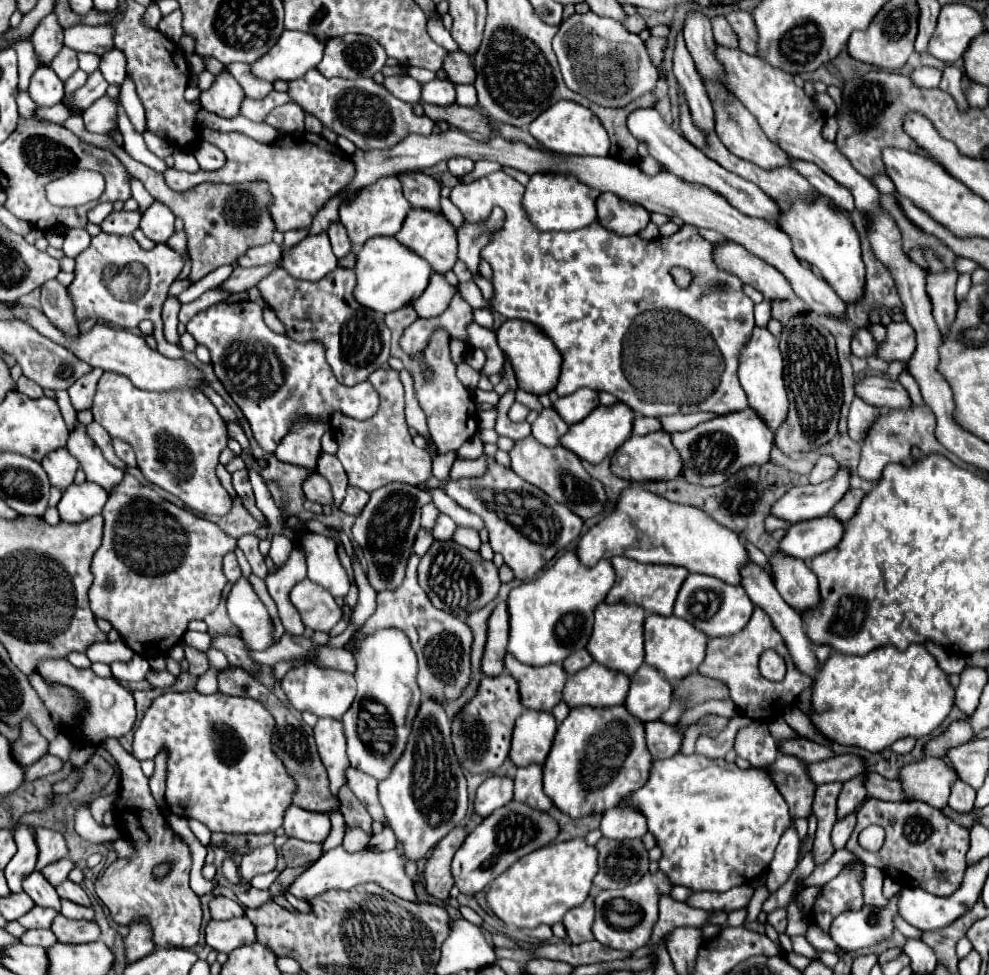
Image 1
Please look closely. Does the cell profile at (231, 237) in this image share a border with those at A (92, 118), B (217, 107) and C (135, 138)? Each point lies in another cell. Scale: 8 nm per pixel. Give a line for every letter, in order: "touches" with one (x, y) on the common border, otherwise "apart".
A: touches (90, 130)
B: apart
C: touches (140, 162)

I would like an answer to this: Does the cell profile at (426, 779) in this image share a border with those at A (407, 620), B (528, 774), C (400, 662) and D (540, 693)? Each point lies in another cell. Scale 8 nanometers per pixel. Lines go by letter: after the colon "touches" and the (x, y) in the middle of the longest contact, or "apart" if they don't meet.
A: touches (434, 698)
B: apart
C: touches (406, 741)
D: apart

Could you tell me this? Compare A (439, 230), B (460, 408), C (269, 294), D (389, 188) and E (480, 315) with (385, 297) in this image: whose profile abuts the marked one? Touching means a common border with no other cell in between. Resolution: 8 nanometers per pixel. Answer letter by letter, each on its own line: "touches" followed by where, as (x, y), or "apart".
A: touches (414, 252)
B: touches (397, 309)
C: touches (360, 302)
D: touches (375, 237)
E: apart

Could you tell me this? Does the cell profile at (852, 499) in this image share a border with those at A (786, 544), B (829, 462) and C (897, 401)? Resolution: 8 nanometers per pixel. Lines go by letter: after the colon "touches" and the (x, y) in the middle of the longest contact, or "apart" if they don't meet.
A: touches (836, 518)
B: apart
C: apart

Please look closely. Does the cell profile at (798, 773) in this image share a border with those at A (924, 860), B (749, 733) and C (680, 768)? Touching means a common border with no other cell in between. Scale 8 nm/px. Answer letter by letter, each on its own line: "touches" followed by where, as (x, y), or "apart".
A: apart
B: touches (774, 760)
C: touches (781, 792)

